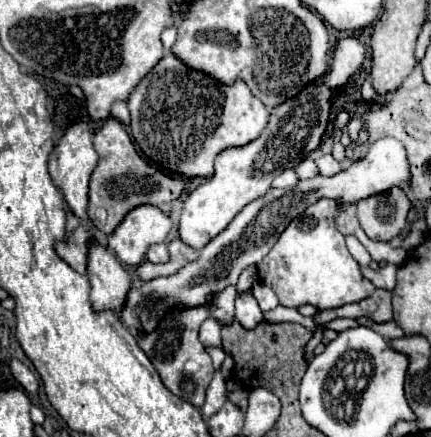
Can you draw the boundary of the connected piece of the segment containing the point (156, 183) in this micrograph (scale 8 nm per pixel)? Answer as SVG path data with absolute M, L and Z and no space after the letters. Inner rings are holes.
M107 118L97 128L93 146L99 154L99 164L93 170L91 182L89 182L87 214L99 232L105 232L107 236L111 236L111 232L115 232L115 228L123 222L123 216L127 216L131 208L137 208L143 204L157 206L161 212L167 212L167 216L171 214L171 204L181 196L185 182L179 176L169 176L157 170L147 160L143 160L135 150L131 136L127 132L127 126L123 122L115 118ZM103 210L105 210L105 224L103 224Z

